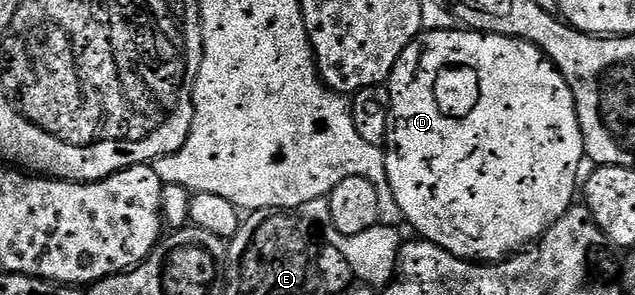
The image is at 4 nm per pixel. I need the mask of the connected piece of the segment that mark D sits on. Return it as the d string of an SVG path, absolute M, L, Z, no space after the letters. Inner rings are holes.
M453 29L450 31L424 31L417 35L414 41L410 41L410 45L406 45L406 49L402 53L402 57L398 57L398 61L392 70L392 76L387 81L387 89L390 93L390 105L392 112L390 113L390 125L388 126L388 141L383 148L384 164L386 165L386 177L390 181L390 189L394 189L394 201L398 201L398 207L402 209L404 214L404 223L412 226L417 231L421 240L438 245L442 249L446 249L452 255L456 255L459 259L469 261L479 261L481 263L495 263L502 259L507 259L509 255L515 255L517 251L527 248L536 242L545 231L549 231L564 214L567 213L569 207L573 206L575 197L578 195L578 188L575 185L577 176L578 161L584 156L584 138L580 132L578 125L578 117L576 116L576 102L570 93L570 85L566 85L566 81L562 77L562 73L554 66L549 59L542 53L542 49L538 49L532 43L527 43L524 39L513 39L511 35L485 35L483 31L473 31L471 29Z

